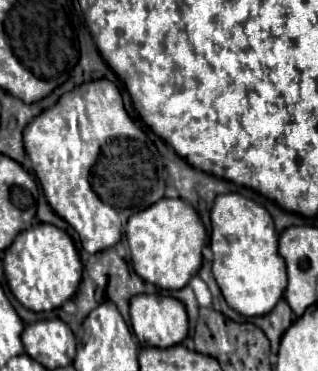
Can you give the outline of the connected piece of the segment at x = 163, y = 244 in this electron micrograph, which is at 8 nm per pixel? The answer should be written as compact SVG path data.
M162 198L148 210L134 214L126 226L126 238L132 256L134 272L164 290L184 288L192 276L198 274L202 264L202 248L206 242L206 230L196 210L184 200Z

